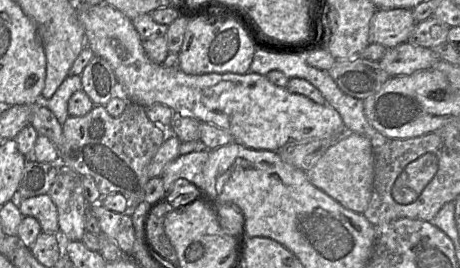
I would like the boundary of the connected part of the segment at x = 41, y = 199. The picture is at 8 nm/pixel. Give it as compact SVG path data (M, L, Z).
M49 194L17 199L21 214L32 216L41 225L42 232L59 234L58 211Z

